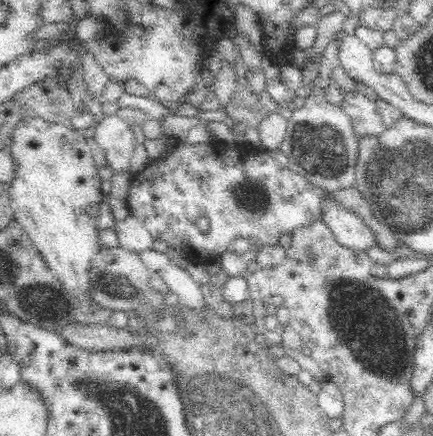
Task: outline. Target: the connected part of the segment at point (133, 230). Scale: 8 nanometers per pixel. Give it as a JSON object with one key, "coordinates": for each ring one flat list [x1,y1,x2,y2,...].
{"coordinates":[[130,213,125,219,119,220,115,231,119,245,134,252,151,248,155,238,133,213]]}

